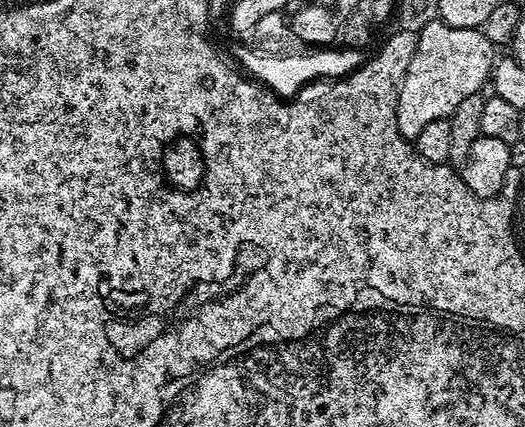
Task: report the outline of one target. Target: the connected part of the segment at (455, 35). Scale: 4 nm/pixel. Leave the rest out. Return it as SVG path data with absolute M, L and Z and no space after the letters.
M434 19L417 33L417 49L409 61L409 69L399 85L397 101L397 125L405 138L414 141L417 133L429 125L429 121L450 119L453 109L465 101L465 97L480 94L488 86L491 68L497 60L497 47L484 37L478 27L457 29L445 25L442 19Z

